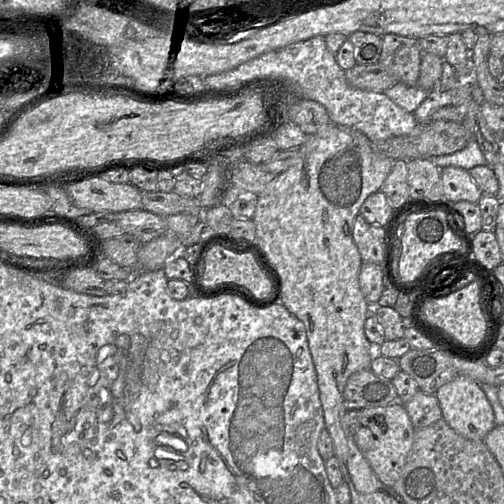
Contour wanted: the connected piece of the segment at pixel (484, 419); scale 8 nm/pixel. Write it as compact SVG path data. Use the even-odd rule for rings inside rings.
M458 375L441 386L435 393L442 411L442 418L462 437L482 441L496 426L493 409L482 390L481 384L466 375Z

